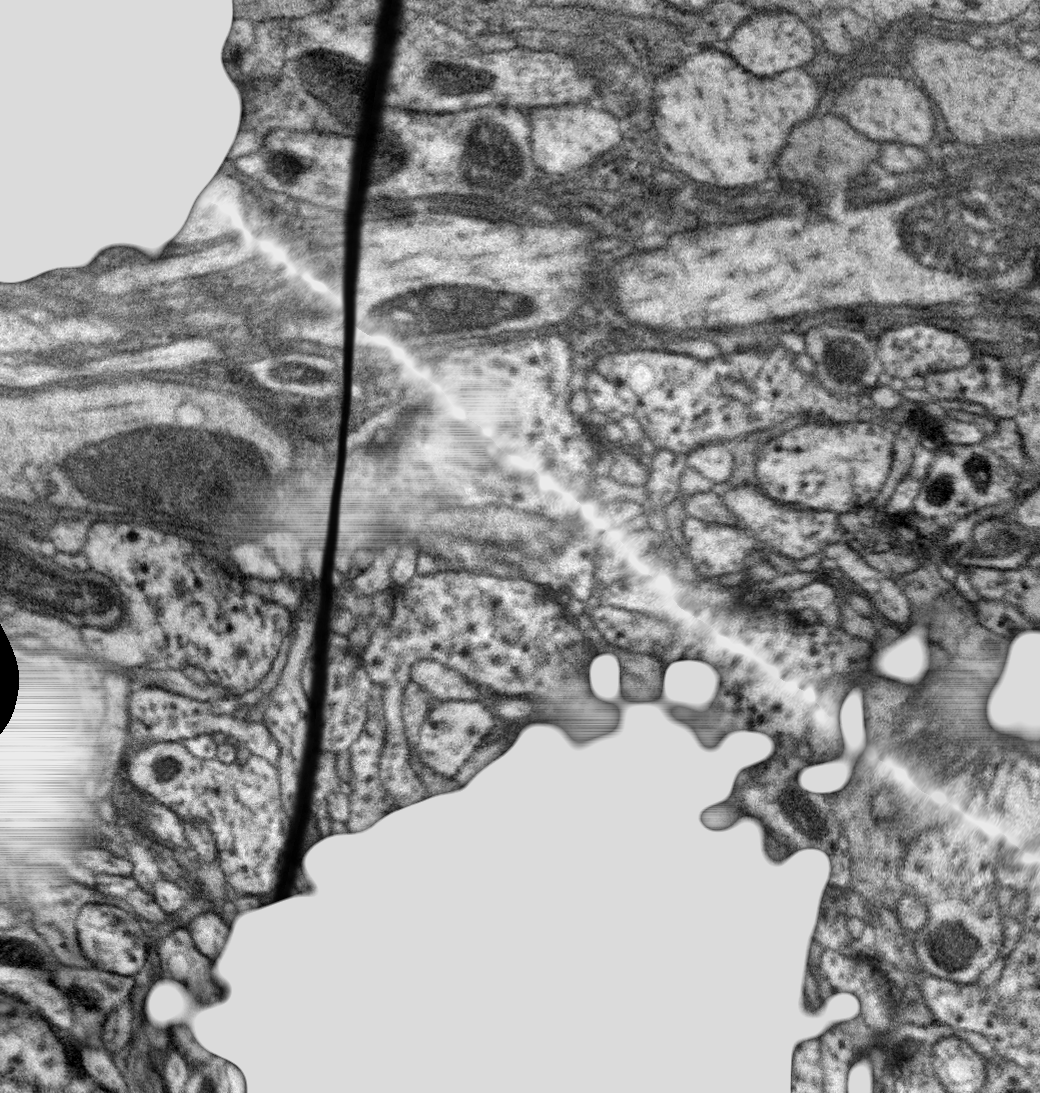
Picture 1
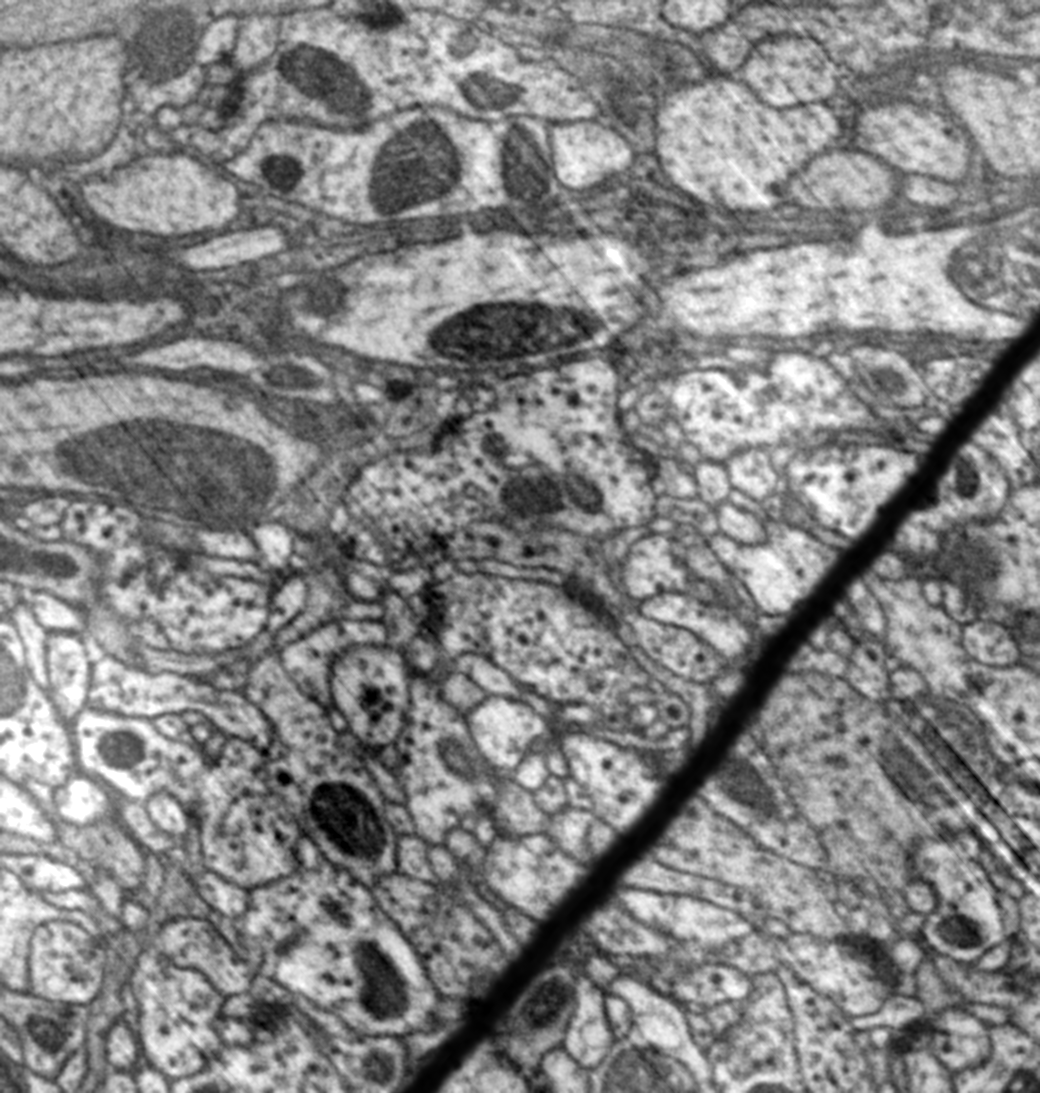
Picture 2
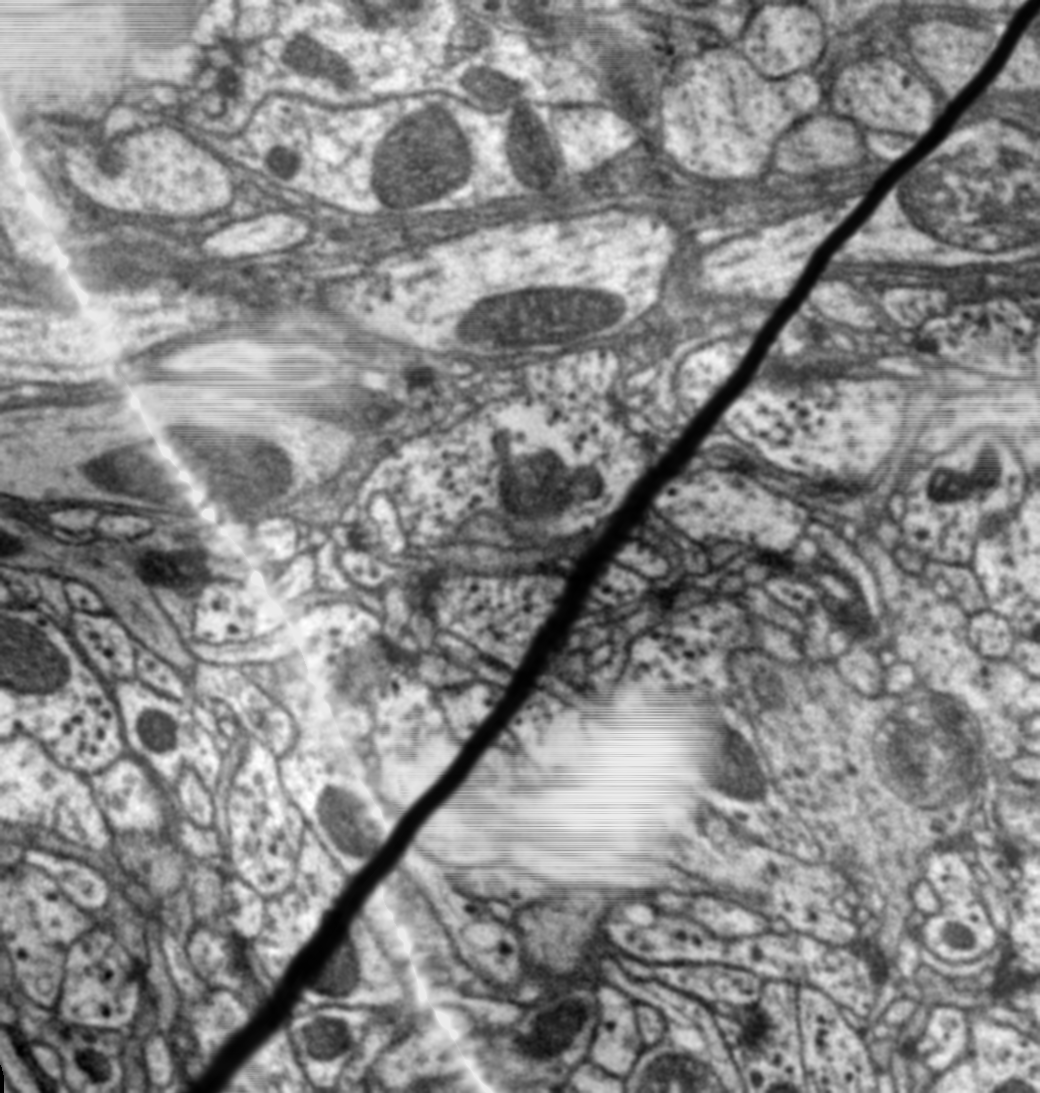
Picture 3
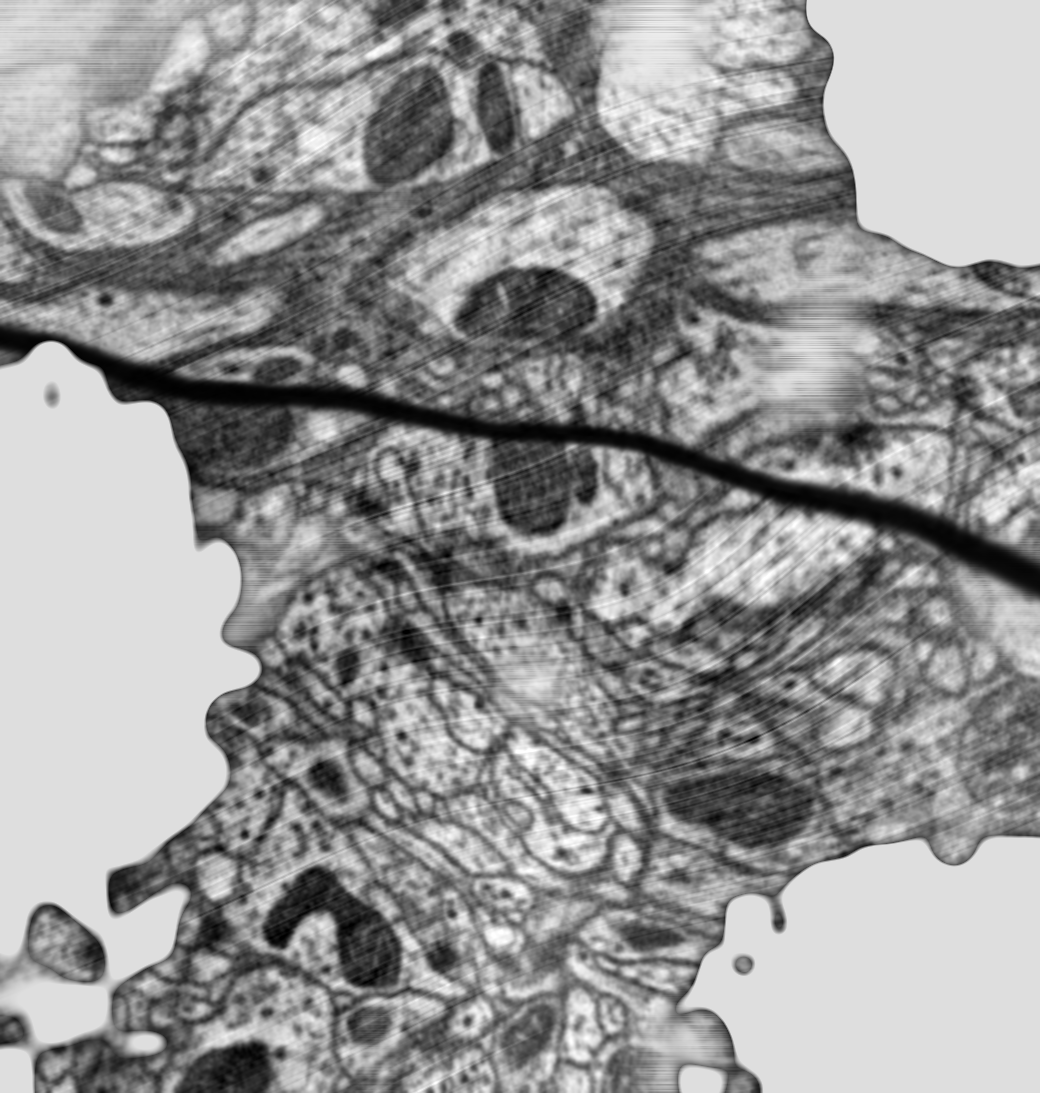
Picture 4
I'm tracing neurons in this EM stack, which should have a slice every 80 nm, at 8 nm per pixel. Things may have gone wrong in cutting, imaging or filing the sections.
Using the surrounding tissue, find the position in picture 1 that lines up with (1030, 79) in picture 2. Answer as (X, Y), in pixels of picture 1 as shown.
(983, 36)

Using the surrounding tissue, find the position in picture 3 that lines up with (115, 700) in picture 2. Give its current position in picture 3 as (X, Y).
(152, 683)

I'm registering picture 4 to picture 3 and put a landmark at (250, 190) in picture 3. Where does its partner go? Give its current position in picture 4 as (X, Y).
(227, 211)

